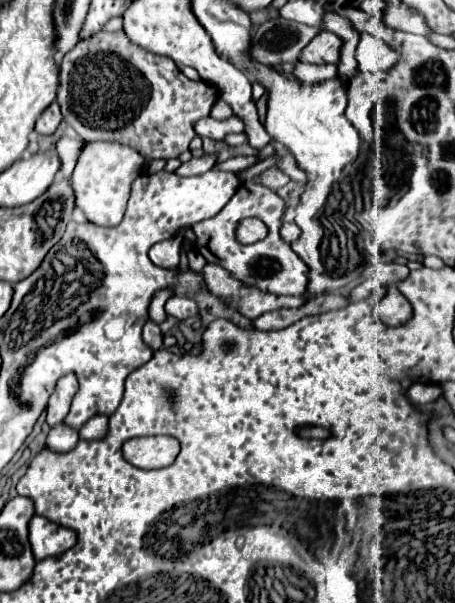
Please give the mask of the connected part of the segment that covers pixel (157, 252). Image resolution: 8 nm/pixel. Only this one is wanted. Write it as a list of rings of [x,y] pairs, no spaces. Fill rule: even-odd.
[[[174,236],[150,248],[150,260],[160,268],[176,268],[180,262],[180,246],[182,236]]]

